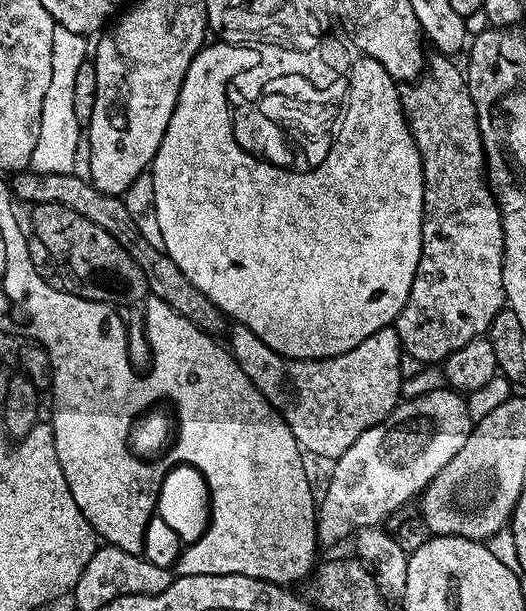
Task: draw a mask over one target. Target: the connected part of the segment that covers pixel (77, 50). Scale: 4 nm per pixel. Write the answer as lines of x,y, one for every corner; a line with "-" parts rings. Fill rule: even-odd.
54,26
51,37
51,85
47,85
47,97
43,97
39,141
35,141
35,153
31,153
29,162
29,167
38,175
74,174
77,146
83,143
83,124
75,117
75,73
79,73
79,65
87,61
85,43
86,36

